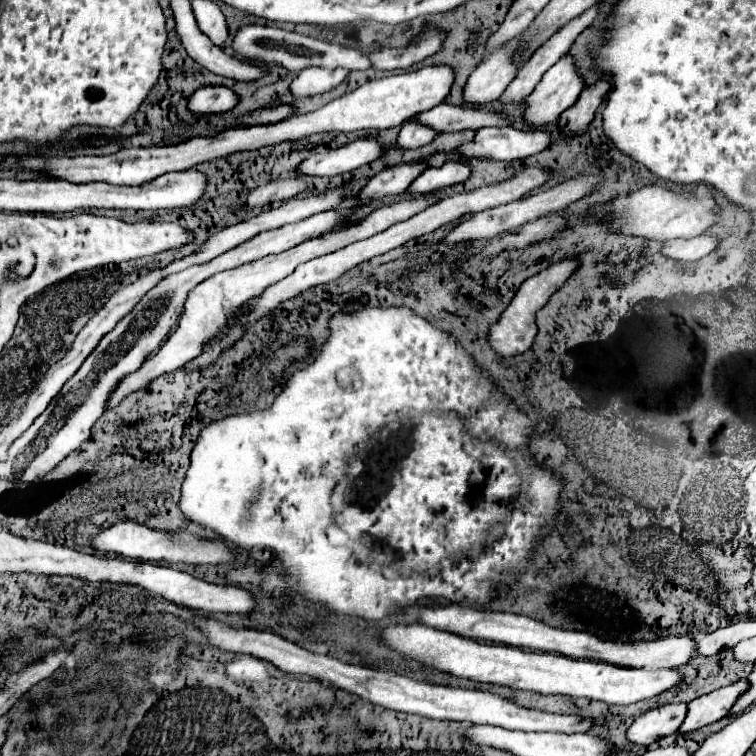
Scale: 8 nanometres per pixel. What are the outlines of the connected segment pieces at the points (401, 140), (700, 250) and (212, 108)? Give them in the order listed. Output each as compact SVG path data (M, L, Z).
M404 123L400 133L398 133L394 147L398 147L398 149L418 149L418 147L428 145L434 137L436 137L436 131L430 131L430 127L422 127L420 123Z
M698 235L694 239L674 239L674 241L666 241L660 249L660 253L668 259L680 261L680 263L694 263L702 257L706 257L714 247L718 245L718 241L710 235Z
M202 87L190 97L188 109L194 115L218 115L230 111L236 103L238 97L228 87Z

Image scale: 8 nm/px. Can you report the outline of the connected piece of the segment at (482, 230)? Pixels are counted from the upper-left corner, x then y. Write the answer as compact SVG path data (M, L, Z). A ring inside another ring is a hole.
M580 175L576 179L570 179L570 181L564 181L562 185L556 185L554 189L548 189L544 193L538 193L538 195L532 195L532 197L524 197L524 199L518 199L518 201L512 201L512 203L506 203L506 205L500 205L500 207L492 207L492 209L486 209L486 211L480 211L480 213L474 213L472 217L464 219L462 223L458 223L454 229L448 231L448 235L442 239L442 243L446 245L456 245L456 243L466 243L466 241L476 241L476 239L494 239L494 237L500 237L502 233L506 231L512 231L516 227L522 227L524 223L528 221L534 221L534 219L540 219L552 211L558 211L558 209L564 209L566 205L570 205L572 201L580 199L580 197L586 197L590 191L596 189L596 183L600 181L600 177L592 177L592 175Z

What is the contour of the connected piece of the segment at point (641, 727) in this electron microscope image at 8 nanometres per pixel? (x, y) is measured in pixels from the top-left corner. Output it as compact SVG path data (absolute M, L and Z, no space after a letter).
M670 703L664 707L656 707L640 715L626 731L626 739L634 745L652 745L658 739L672 735L678 731L686 717L684 703Z

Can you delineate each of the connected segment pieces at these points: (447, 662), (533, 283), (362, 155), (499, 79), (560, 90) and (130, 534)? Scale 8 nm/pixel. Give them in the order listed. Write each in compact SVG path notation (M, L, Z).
M390 625L384 629L384 641L408 659L416 659L428 667L436 667L458 677L538 691L542 695L588 697L610 705L630 705L642 699L650 699L678 685L682 679L674 669L630 669L602 661L570 659L558 653L530 653L508 645L476 643L472 639L448 631L438 631L426 625Z
M566 259L566 261L560 261L560 263L540 271L538 275L526 279L520 285L516 297L512 299L508 309L502 313L500 321L496 325L492 325L492 329L490 329L490 345L492 345L492 349L496 353L500 353L500 355L518 355L518 353L524 353L524 351L528 351L532 347L534 337L538 333L536 313L548 303L550 295L554 291L558 291L558 287L562 287L562 283L566 283L566 279L576 271L576 267L578 267L576 259Z
M358 139L350 145L328 149L304 159L296 167L296 173L302 177L336 177L374 161L382 155L382 151L384 145L380 145L376 139Z
M508 43L506 47L494 51L494 55L486 57L486 61L482 61L474 69L462 93L466 103L488 105L504 93L508 83L518 73L516 63L512 61L512 53L514 53L514 43Z
M562 57L544 73L534 93L526 99L524 121L534 127L554 123L568 107L574 105L582 87L582 79L574 71L572 57Z
M122 521L102 531L92 539L92 545L100 551L112 551L124 559L140 559L140 561L168 561L168 563L194 563L194 565L212 565L230 561L232 555L224 547L222 541L198 541L188 531L156 531L146 525L138 525L132 521Z

